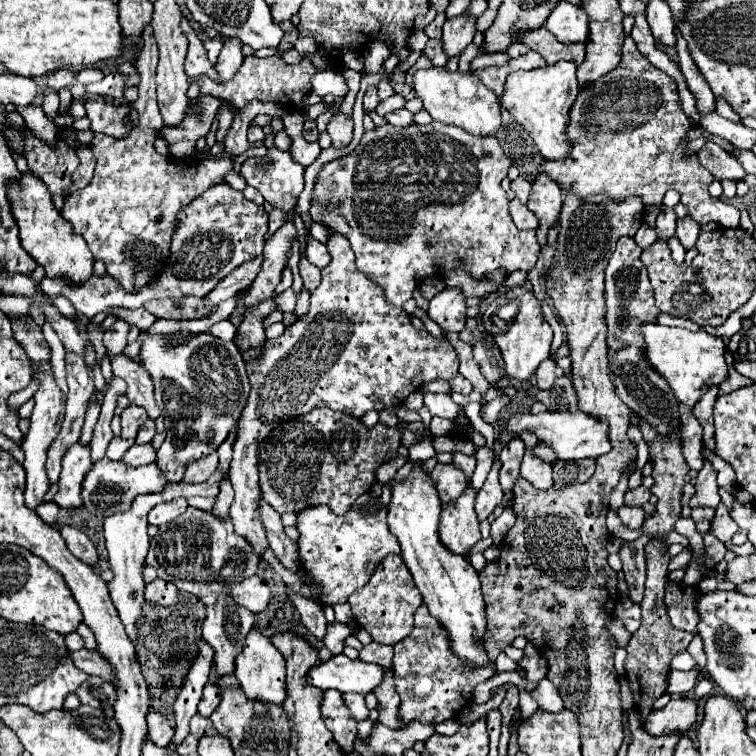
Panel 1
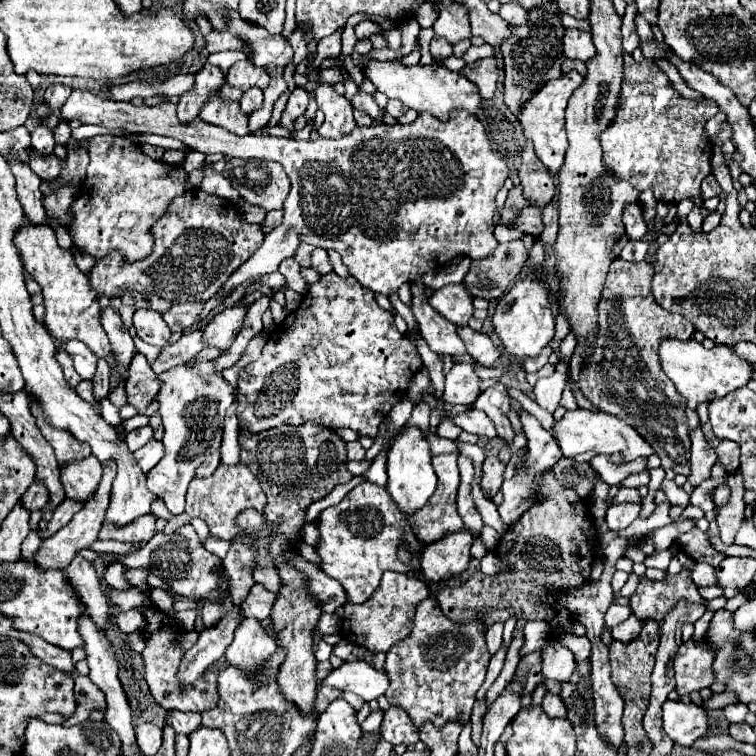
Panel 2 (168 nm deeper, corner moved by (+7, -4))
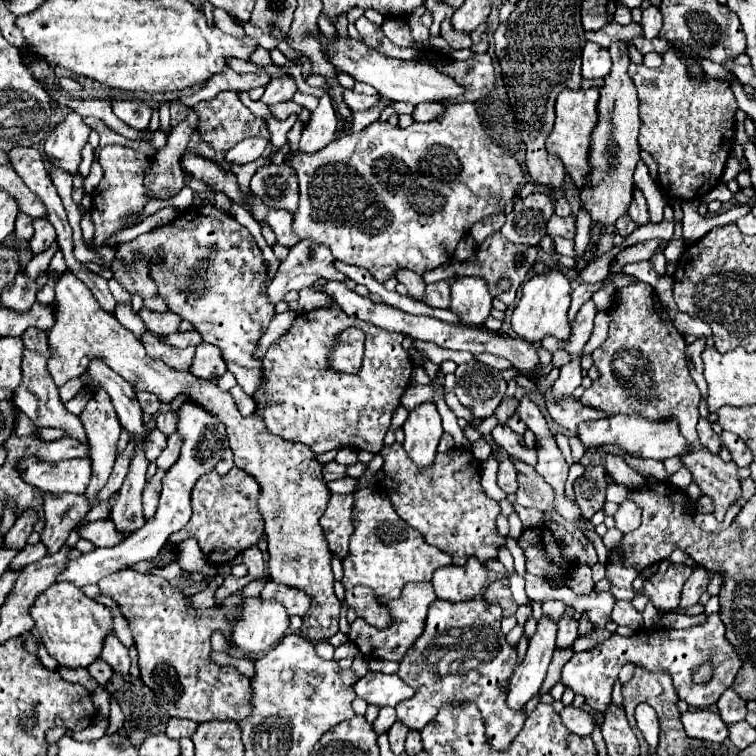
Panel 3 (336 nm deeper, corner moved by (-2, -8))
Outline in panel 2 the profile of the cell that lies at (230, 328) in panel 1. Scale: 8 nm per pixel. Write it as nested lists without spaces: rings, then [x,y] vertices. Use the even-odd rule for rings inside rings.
[[[201,330],[183,334],[175,344],[167,344],[159,354],[163,354],[163,366],[165,370],[179,366],[187,360],[191,360],[199,350],[203,350],[203,340],[201,340]]]

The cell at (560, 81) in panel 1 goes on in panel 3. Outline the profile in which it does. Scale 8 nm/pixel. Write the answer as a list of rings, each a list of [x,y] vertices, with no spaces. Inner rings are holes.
[[[580,88],[580,90],[562,90],[556,100],[556,120],[554,128],[546,140],[546,150],[554,154],[572,176],[578,188],[584,186],[584,174],[588,172],[588,148],[590,148],[590,130],[596,122],[596,102],[598,102],[598,88]]]

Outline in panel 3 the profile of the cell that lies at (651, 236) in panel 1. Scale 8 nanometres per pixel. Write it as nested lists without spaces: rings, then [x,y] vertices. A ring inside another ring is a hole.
[[[638,188],[634,190],[634,204],[630,204],[630,212],[628,212],[628,216],[630,216],[638,226],[650,222],[648,208],[646,208],[646,198],[644,198],[644,194],[642,194]]]

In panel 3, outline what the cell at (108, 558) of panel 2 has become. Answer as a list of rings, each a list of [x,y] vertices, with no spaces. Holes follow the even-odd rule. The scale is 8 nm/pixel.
[[[192,400],[182,402],[178,410],[178,434],[182,438],[180,458],[176,460],[174,466],[168,468],[166,476],[162,478],[162,494],[160,494],[156,516],[148,520],[140,530],[136,530],[134,536],[128,536],[122,544],[112,548],[96,548],[90,554],[82,554],[78,560],[70,560],[70,564],[66,566],[66,572],[62,572],[58,580],[74,582],[80,588],[86,584],[98,584],[102,578],[116,574],[120,570],[126,570],[134,566],[136,562],[156,558],[160,548],[170,538],[170,534],[178,532],[180,528],[188,524],[192,516],[192,504],[190,504],[192,488],[196,480],[204,476],[208,470],[212,470],[216,462],[222,458],[222,452],[228,448],[228,436],[226,436],[226,426],[214,414],[210,414],[206,408],[202,408],[200,404]]]

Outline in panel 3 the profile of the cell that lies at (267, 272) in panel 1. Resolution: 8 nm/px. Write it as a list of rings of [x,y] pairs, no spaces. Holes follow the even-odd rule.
[[[208,342],[198,344],[190,372],[202,378],[210,378],[212,374],[222,376],[226,372],[226,360],[222,358],[222,350]]]

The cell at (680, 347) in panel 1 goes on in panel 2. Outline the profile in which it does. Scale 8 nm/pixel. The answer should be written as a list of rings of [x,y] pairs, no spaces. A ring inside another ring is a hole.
[[[663,340],[659,346],[659,358],[661,358],[661,366],[665,370],[665,374],[673,380],[675,388],[681,392],[681,396],[687,398],[687,406],[689,408],[697,408],[697,404],[701,402],[711,402],[715,398],[723,398],[731,392],[735,392],[737,388],[747,386],[747,382],[751,380],[753,374],[753,366],[743,360],[741,356],[737,356],[729,346],[713,346],[713,348],[705,348],[703,344],[699,344],[697,340]]]

